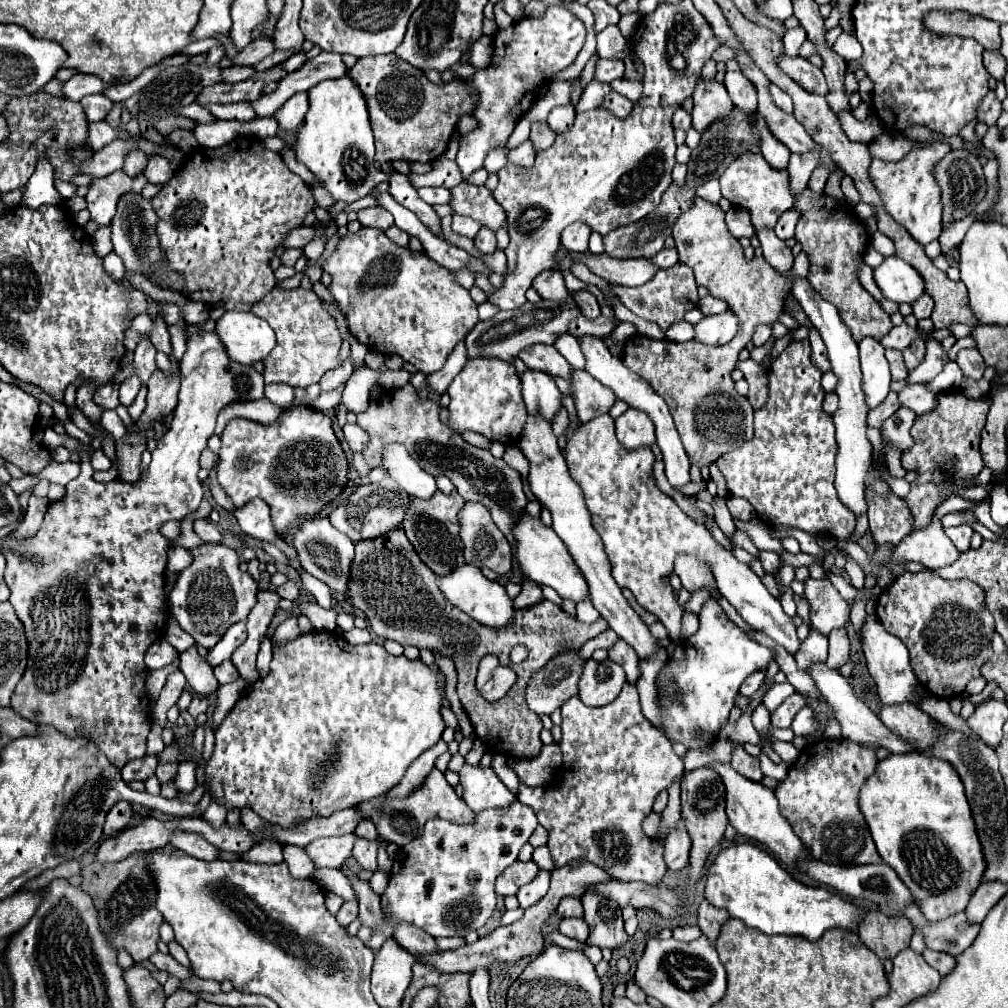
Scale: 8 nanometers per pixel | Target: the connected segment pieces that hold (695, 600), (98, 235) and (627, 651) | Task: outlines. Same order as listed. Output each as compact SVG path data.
M698 591L698 595L692 593L692 597L690 597L690 601L688 601L688 605L684 609L690 611L690 613L700 613L700 607L702 607L702 603L706 599L710 599L710 595L702 595L702 591Z
M100 227L94 233L94 251L98 257L106 257L112 251L112 241L110 241L110 227Z
M618 639L618 641L608 649L608 657L626 671L628 683L636 683L636 679L638 679L638 675L640 675L638 655L636 655L636 651L634 651L626 641Z

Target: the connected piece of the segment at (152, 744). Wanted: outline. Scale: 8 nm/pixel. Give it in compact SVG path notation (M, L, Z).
M154 725L150 735L148 735L148 745L146 745L146 755L160 755L164 749L164 743L160 739L162 733L162 725Z

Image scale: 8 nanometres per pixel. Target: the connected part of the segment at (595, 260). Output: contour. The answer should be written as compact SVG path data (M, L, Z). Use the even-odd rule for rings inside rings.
M568 253L574 263L584 263L594 275L602 277L608 283L618 283L626 287L638 287L650 281L658 267L654 267L648 259L612 259L606 253Z

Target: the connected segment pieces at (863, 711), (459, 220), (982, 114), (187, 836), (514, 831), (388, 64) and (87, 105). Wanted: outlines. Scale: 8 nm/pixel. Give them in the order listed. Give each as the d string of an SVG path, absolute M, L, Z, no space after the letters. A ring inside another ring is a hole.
M814 663L808 667L810 677L816 681L816 687L820 689L820 693L826 697L826 703L832 705L832 709L836 711L836 719L840 721L842 727L842 737L850 739L854 743L862 743L862 745L878 745L878 747L886 747L892 753L906 753L910 749L906 749L906 745L898 739L898 735L886 731L886 727L880 723L878 715L874 715L866 703L854 699L854 691L850 691L850 685L846 683L846 677L842 677L838 671L828 669L824 663Z
M454 215L452 219L452 231L462 235L462 237L468 237L468 239L474 239L480 231L480 223L474 223L474 219L466 219L462 215Z
M990 91L990 93L982 99L982 103L980 103L980 107L978 107L978 121L986 123L986 125L990 127L990 125L994 125L994 123L998 121L1000 113L1002 113L1002 105L1000 105L1000 101L996 99L994 91Z
M174 829L174 833L170 831L170 835L172 835L170 845L176 847L176 849L182 849L188 855L194 855L194 857L206 859L206 861L212 861L212 859L218 857L218 849L214 845L206 843L206 839L198 833L188 833L188 831L182 831L182 829Z
M520 801L514 803L514 807L508 807L506 811L482 811L476 815L474 825L470 827L458 827L454 823L446 823L442 819L434 819L426 823L424 833L398 849L392 865L392 877L390 885L382 895L382 921L372 931L370 941L364 945L372 949L374 953L380 951L382 943L394 935L394 929L398 923L410 923L422 931L426 931L430 937L464 937L468 931L478 931L494 913L496 907L496 893L494 893L494 881L496 877L510 867L520 847L530 839L538 825L538 819L530 807L522 805Z
M394 53L362 57L348 75L366 95L376 137L376 161L380 165L396 159L408 163L436 161L446 151L458 119L470 115L478 105L478 91L472 85L454 79L438 87L430 83L422 71L410 67L410 63L398 59Z
M102 93L100 95L88 95L82 99L82 107L84 107L84 115L88 121L102 121L108 111L112 109L112 101L108 97L104 97Z

